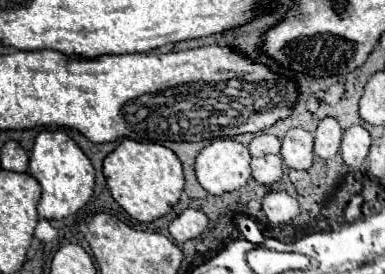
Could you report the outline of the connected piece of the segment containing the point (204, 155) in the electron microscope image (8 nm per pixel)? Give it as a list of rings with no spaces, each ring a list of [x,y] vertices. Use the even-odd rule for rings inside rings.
[[[233,138],[209,142],[195,158],[195,176],[205,192],[221,196],[247,184],[251,178],[249,148]]]

